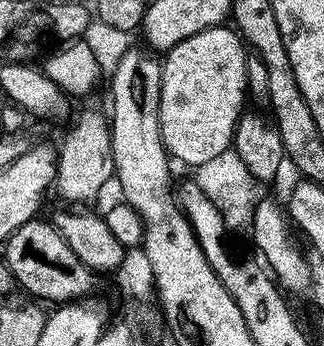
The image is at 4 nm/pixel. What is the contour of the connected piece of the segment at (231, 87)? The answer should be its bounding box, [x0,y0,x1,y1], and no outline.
[159,27,248,166]

